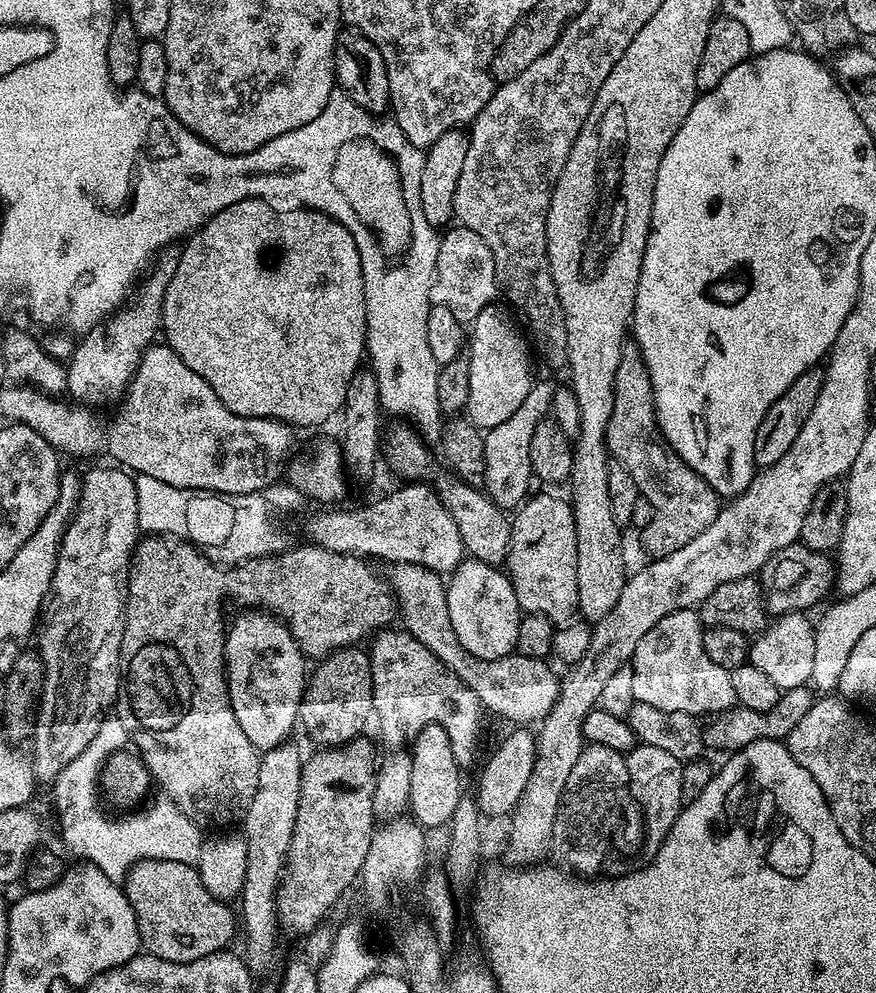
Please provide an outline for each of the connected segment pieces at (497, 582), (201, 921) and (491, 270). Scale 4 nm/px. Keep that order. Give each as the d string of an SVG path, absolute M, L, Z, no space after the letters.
M468 556L449 575L445 592L454 634L470 654L483 661L513 655L520 638L522 613L507 573L493 564Z
M150 859L136 864L122 882L123 890L137 916L141 949L149 956L163 961L190 962L223 951L238 930L237 915L225 901L213 897L202 882L195 865L169 860Z
M449 227L440 236L436 277L432 279L432 302L446 306L446 310L450 310L450 314L454 314L460 324L468 326L478 318L483 307L497 299L496 267L490 246L486 246L486 242L482 242L474 230L455 227Z

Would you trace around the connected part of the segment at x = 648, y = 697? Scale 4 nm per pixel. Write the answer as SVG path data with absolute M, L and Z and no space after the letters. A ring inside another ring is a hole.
M690 608L670 614L646 630L646 638L638 642L630 661L634 694L639 703L658 706L658 710L667 712L682 710L697 718L703 717L703 712L724 712L736 704L732 673L710 662L704 652L705 631L699 611Z

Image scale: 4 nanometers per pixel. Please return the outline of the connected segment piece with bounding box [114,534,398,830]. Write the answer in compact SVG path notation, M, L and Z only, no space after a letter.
M148 534L137 543L136 550L132 554L132 563L128 570L128 602L124 605L124 633L122 634L122 650L120 651L120 693L116 696L114 705L115 719L122 722L122 726L128 731L131 743L136 743L135 751L142 757L142 761L148 770L155 787L160 787L163 795L186 818L201 826L213 824L216 830L220 830L223 824L239 825L243 821L250 804L254 799L258 787L258 772L261 753L246 738L242 726L238 726L238 718L234 718L234 710L230 706L228 697L228 677L224 674L224 637L226 635L226 619L224 612L220 609L220 603L229 596L232 600L244 604L240 606L251 606L256 610L263 610L287 624L292 637L298 642L305 657L323 658L332 655L340 648L350 648L359 645L359 640L367 641L373 634L387 629L392 619L397 619L398 605L396 597L392 595L391 587L383 575L380 576L371 568L367 559L355 554L343 552L332 552L329 548L322 548L319 544L305 542L301 548L293 547L279 554L257 556L255 560L245 560L244 563L235 566L224 567L208 559L207 555L196 545L180 539L179 536L157 536Z

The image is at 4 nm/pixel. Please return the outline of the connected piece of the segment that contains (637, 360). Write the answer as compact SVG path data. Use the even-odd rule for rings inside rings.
M625 351L624 357L618 362L618 374L614 378L614 410L606 426L604 443L608 446L609 457L615 463L626 466L626 470L630 470L630 478L634 478L640 495L644 496L652 507L650 522L642 529L644 548L649 552L647 554L649 557L659 558L670 554L675 548L686 546L686 542L702 534L702 530L706 530L706 526L710 526L710 522L718 518L722 498L697 472L690 470L686 462L682 462L679 454L669 446L664 435L660 433L656 422L656 391L652 388L650 374L639 351Z

